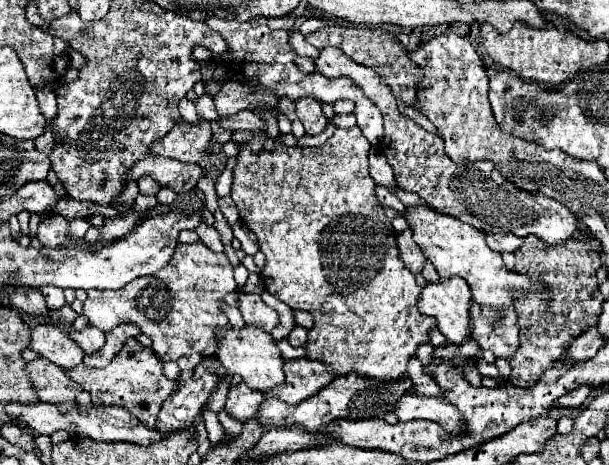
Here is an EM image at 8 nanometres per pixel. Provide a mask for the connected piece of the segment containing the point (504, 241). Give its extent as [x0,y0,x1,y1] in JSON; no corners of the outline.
[487,233,523,253]

